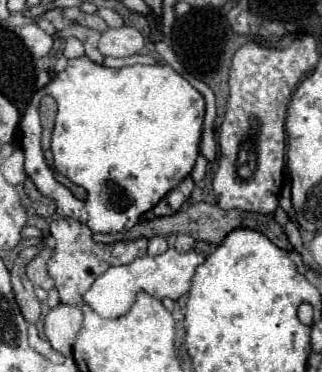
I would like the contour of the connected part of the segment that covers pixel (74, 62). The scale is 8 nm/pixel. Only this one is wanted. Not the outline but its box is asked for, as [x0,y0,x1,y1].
[19,57,203,233]

